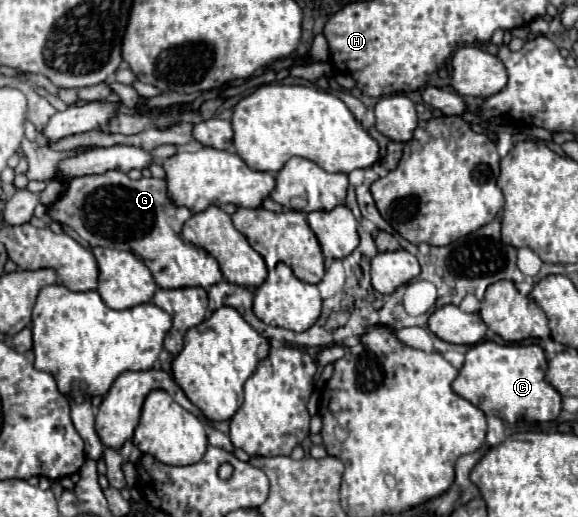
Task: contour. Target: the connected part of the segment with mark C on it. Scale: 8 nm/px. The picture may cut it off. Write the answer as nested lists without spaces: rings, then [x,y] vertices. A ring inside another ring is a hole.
[[[484,340],[466,352],[464,366],[452,382],[452,390],[468,402],[474,402],[474,406],[478,406],[486,416],[496,416],[510,424],[518,420],[550,422],[558,418],[562,410],[562,398],[544,380],[546,366],[548,360],[539,345],[496,344]]]

